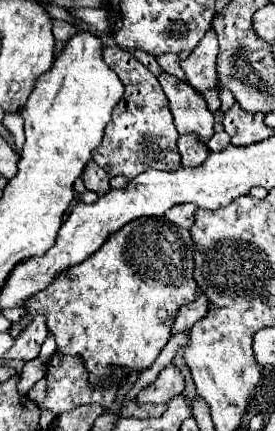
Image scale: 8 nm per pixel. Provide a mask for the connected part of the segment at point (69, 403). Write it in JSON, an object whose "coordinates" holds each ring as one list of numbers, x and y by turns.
{"coordinates":[[57,354,57,356,59,356,59,362,49,362,47,364,47,374,45,374,47,392,45,392,43,402,39,404,41,410,49,410,53,414,61,414,61,412,77,408,81,404,93,404,93,402,101,404,103,408,111,408,111,404,115,402,115,394,123,386,125,380,117,380,115,384,109,384,109,386,89,386,87,374,85,374,85,366,83,366,81,358,61,356,61,354]]}

